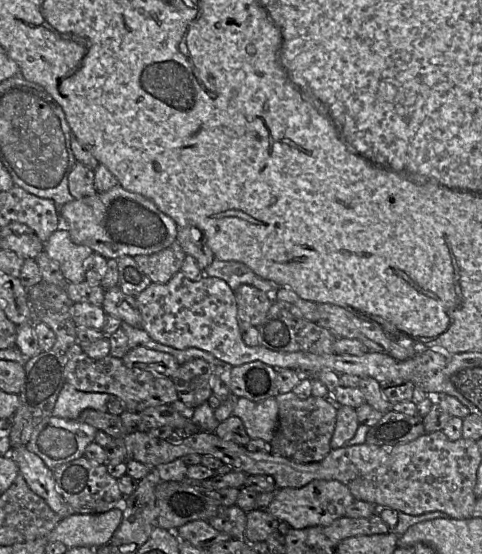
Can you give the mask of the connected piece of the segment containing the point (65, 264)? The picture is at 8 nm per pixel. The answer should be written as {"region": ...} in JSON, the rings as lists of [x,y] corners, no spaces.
{"region":[[[65,227],[52,233],[44,244],[44,250],[58,263],[68,282],[80,283],[86,279],[87,263],[94,251],[90,247],[75,244]]]}

